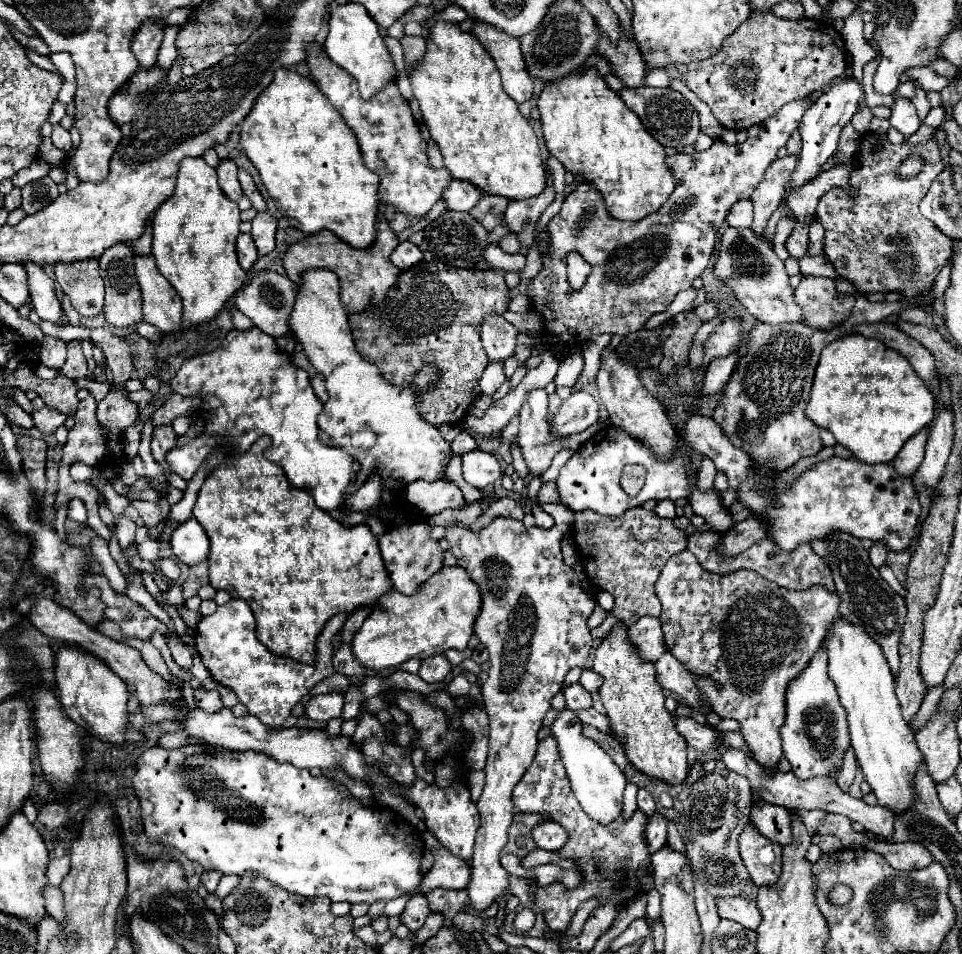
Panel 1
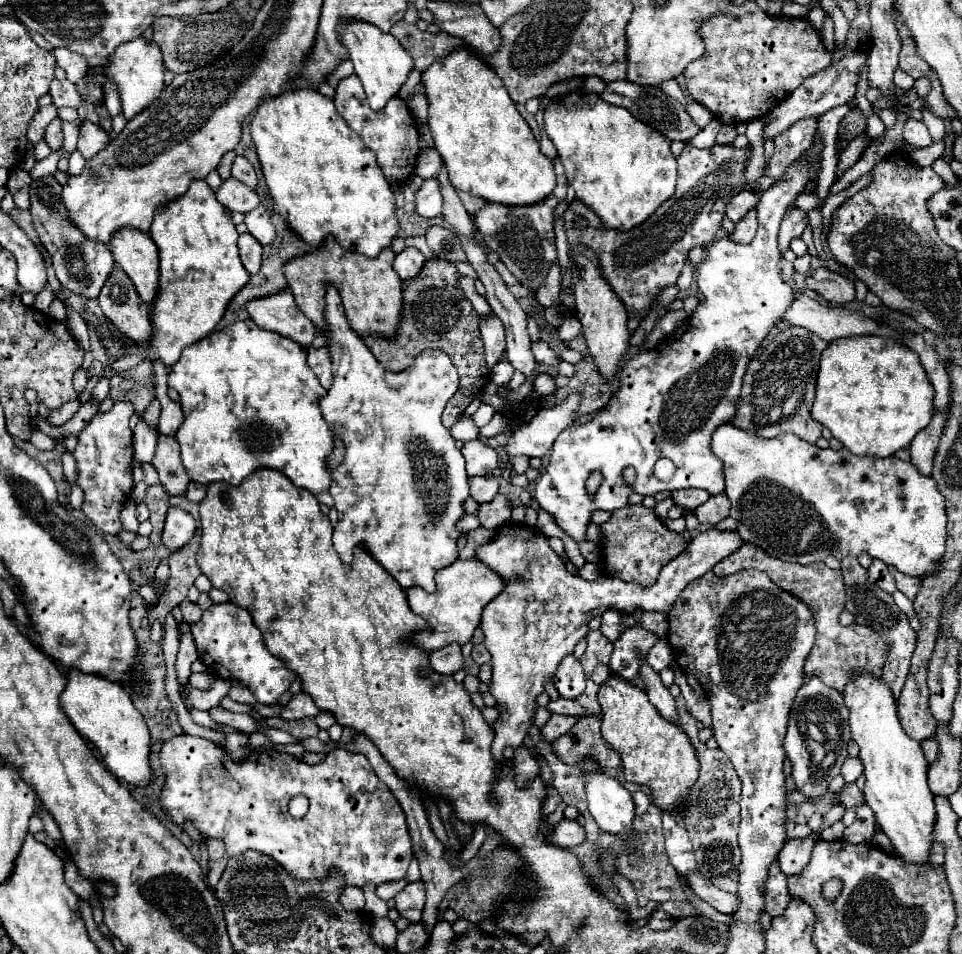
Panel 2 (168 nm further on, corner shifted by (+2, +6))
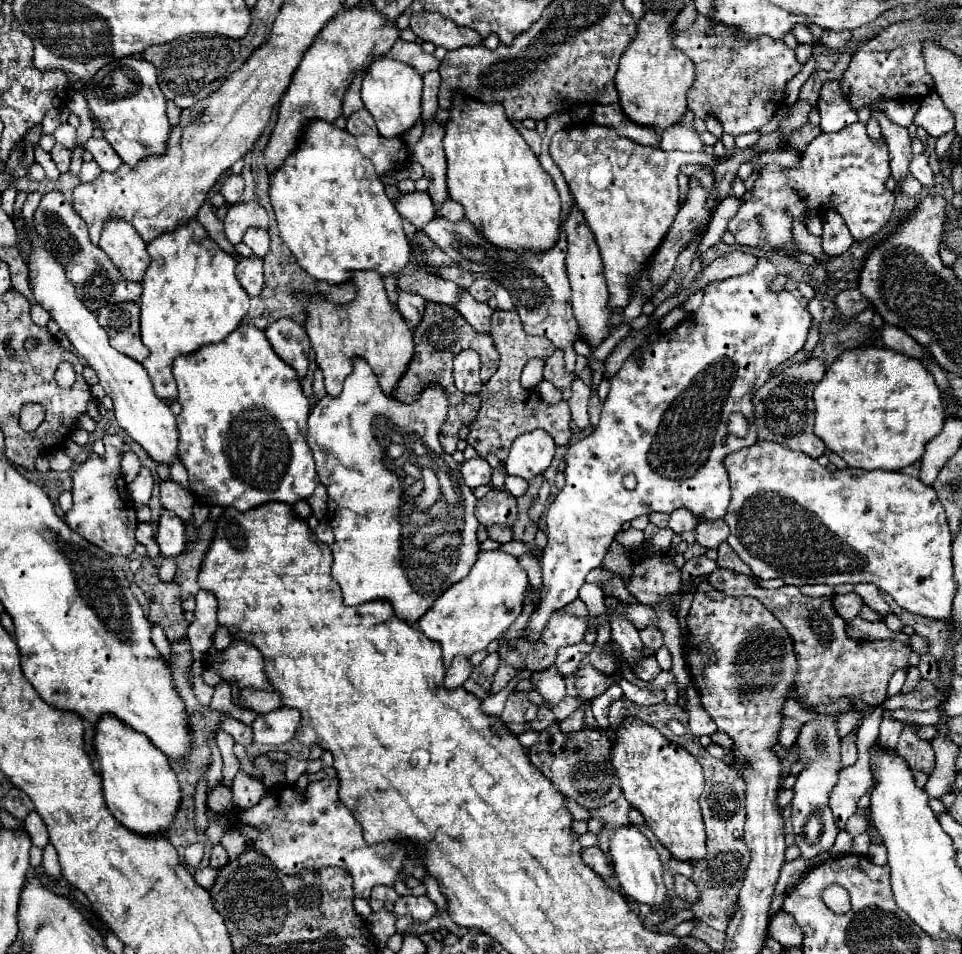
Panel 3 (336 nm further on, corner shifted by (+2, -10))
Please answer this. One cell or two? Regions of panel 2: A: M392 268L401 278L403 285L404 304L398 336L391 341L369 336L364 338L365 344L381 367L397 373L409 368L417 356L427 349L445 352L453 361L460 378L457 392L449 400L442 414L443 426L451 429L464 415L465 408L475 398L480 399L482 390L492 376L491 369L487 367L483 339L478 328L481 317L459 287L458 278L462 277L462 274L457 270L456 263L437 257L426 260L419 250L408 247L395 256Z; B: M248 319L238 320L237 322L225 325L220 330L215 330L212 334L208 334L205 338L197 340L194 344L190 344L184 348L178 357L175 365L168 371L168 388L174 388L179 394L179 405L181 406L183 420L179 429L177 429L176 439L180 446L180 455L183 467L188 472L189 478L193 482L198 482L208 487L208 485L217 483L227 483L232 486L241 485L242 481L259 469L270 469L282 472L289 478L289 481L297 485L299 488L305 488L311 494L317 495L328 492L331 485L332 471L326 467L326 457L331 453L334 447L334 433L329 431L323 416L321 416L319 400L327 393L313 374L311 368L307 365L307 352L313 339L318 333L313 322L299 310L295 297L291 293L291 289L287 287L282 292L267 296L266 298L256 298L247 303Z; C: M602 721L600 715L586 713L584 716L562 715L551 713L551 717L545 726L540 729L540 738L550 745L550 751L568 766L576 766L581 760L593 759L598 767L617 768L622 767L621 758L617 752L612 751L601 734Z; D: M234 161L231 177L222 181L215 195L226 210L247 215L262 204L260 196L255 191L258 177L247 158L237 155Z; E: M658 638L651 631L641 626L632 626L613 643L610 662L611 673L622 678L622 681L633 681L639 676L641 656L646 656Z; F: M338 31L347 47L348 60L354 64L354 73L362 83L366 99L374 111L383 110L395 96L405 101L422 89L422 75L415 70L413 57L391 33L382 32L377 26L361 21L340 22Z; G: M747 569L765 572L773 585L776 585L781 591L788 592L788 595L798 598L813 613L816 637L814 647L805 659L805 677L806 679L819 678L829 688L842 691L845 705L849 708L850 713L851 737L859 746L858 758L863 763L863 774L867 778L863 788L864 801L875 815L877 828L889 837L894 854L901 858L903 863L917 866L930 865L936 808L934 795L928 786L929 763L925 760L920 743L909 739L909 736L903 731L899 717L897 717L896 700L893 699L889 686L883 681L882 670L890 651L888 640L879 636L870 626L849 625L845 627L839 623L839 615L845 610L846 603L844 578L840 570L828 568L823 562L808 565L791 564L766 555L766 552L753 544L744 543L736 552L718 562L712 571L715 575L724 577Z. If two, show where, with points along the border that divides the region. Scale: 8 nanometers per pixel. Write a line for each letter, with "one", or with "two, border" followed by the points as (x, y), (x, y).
A: two, border (426, 260), (416, 275), (402, 281)
B: two, border (248, 318), (252, 319), (260, 327), (276, 331), (286, 338), (296, 341), (305, 349)
C: two, border (580, 717), (569, 731), (562, 733), (549, 744)
D: two, border (231, 178), (241, 181), (254, 190)
E: one
F: two, border (414, 69), (400, 86), (397, 95)
G: two, border (881, 677), (870, 674), (854, 674), (842, 691)

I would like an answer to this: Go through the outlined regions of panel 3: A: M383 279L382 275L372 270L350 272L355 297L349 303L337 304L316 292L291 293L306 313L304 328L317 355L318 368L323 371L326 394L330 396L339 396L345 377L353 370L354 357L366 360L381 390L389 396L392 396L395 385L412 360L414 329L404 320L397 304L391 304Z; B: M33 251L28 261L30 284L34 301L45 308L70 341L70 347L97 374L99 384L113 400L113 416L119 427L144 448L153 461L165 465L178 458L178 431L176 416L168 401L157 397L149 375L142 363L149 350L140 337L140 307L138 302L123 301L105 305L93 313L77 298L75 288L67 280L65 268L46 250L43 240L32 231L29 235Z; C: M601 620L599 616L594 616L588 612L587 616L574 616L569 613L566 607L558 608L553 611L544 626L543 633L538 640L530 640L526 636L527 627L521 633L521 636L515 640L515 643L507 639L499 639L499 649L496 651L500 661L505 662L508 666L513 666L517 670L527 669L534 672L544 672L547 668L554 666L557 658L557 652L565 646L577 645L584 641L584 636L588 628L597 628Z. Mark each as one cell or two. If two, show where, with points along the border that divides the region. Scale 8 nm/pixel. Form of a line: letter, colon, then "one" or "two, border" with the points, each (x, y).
A: one
B: two, border (96, 313), (95, 317), (106, 331), (109, 342), (118, 351), (141, 363)
C: one

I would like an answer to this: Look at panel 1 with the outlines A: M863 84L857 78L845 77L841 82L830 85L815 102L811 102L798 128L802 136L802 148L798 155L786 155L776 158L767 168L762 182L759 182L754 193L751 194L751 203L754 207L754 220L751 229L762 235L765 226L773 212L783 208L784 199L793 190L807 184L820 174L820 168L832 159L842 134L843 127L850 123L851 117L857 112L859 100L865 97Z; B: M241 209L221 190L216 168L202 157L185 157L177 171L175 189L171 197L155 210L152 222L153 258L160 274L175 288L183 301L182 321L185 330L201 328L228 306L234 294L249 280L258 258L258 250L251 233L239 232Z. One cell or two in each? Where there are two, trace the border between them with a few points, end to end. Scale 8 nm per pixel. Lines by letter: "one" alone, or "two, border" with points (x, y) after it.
A: two, border (799, 154), (798, 163), (782, 195), (783, 199)
B: two, border (240, 233), (235, 241), (237, 260), (249, 272)

